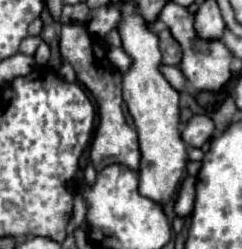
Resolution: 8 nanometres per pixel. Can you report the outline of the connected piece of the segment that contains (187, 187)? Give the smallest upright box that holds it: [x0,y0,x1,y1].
[176,176,196,216]

